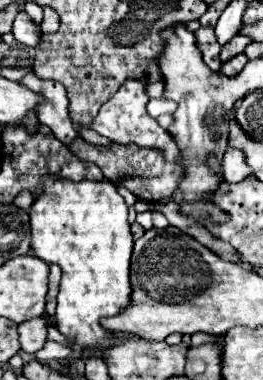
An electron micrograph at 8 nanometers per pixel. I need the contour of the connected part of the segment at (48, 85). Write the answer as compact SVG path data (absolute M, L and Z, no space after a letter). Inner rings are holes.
M28 72L20 84L26 84L26 88L32 88L32 92L40 92L40 96L44 96L44 104L36 110L36 114L40 114L40 124L48 126L56 138L62 140L62 144L72 144L78 132L68 118L68 96L64 86L54 80L40 80L34 72Z

